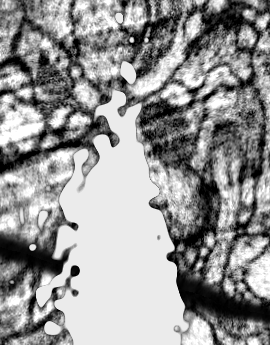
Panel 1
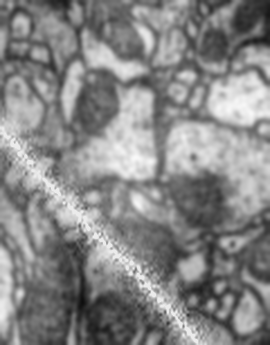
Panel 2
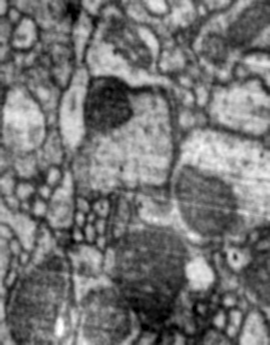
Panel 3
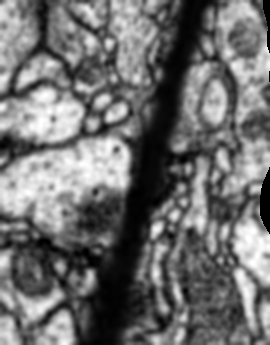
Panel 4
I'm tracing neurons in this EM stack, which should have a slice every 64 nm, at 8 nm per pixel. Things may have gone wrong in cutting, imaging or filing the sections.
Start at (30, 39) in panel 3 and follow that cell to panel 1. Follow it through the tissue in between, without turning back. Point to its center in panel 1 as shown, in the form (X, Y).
(246, 38)

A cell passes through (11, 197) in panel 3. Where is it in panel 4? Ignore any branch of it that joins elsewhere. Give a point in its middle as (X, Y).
(221, 159)

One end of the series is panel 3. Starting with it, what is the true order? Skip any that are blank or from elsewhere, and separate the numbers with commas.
3, 2, 4, 1

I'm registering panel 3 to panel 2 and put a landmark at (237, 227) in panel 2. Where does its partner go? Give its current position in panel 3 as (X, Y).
(238, 238)

